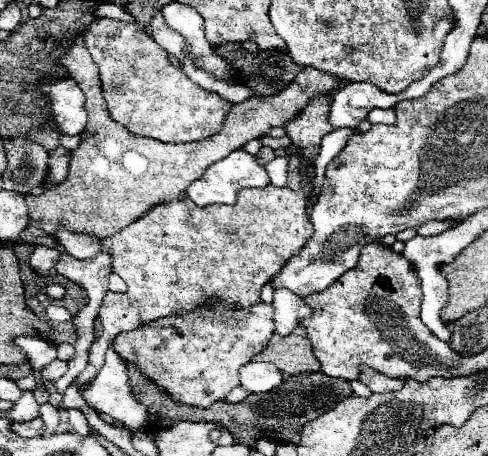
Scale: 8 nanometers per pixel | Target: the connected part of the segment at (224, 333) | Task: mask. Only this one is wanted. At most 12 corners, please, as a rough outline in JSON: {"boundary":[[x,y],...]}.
{"boundary":[[224,302],[120,332],[112,348],[172,400],[208,408],[274,332]]}

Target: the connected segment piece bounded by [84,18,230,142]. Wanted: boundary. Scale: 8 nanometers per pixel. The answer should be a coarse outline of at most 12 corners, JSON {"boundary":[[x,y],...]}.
{"boundary":[[98,18],[84,42],[110,116],[132,134],[192,142],[230,102],[144,32]]}

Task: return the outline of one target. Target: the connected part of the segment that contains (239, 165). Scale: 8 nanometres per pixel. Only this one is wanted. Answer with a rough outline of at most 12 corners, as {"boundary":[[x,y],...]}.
{"boundary":[[238,148],[188,186],[198,206],[234,204],[248,186],[266,188],[268,172]]}

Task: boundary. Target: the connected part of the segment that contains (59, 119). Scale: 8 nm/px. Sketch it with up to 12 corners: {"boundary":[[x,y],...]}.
{"boundary":[[72,78],[42,82],[62,134],[82,134],[84,94]]}

